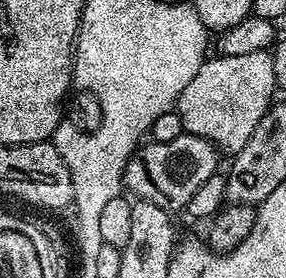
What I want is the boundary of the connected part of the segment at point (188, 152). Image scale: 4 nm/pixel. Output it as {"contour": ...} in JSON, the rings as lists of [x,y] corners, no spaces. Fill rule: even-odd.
{"contour":[[[183,131],[176,139],[169,143],[150,141],[143,144],[128,159],[126,169],[122,173],[125,188],[137,200],[156,203],[156,207],[167,211],[185,210],[188,199],[198,190],[207,179],[219,172],[219,150],[211,141],[200,139],[196,135]]]}

